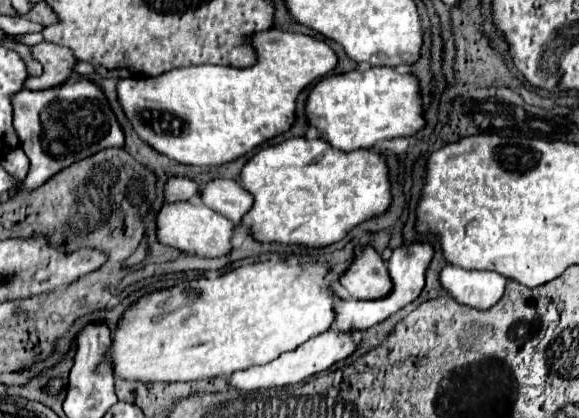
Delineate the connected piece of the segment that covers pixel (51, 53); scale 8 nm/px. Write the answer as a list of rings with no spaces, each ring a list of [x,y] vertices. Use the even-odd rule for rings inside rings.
[[[50,42],[32,46],[32,54],[38,62],[42,62],[44,74],[42,74],[42,78],[26,80],[28,90],[44,90],[44,88],[58,86],[60,82],[64,82],[72,76],[74,66],[78,64],[78,58],[74,56],[74,52],[70,52],[70,48],[50,44]]]

